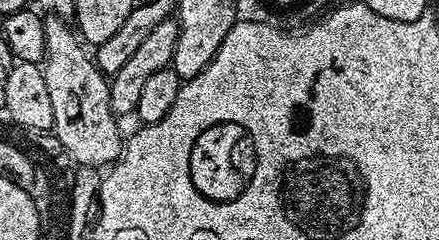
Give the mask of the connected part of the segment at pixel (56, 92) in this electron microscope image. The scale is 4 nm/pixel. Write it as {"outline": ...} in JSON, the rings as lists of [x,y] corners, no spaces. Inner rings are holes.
{"outline":[[[44,16],[43,26],[45,55],[41,68],[49,87],[49,99],[53,102],[51,129],[76,166],[110,166],[123,152],[125,137],[119,134],[117,115],[111,110],[108,78],[96,67],[88,46],[64,18]]]}

